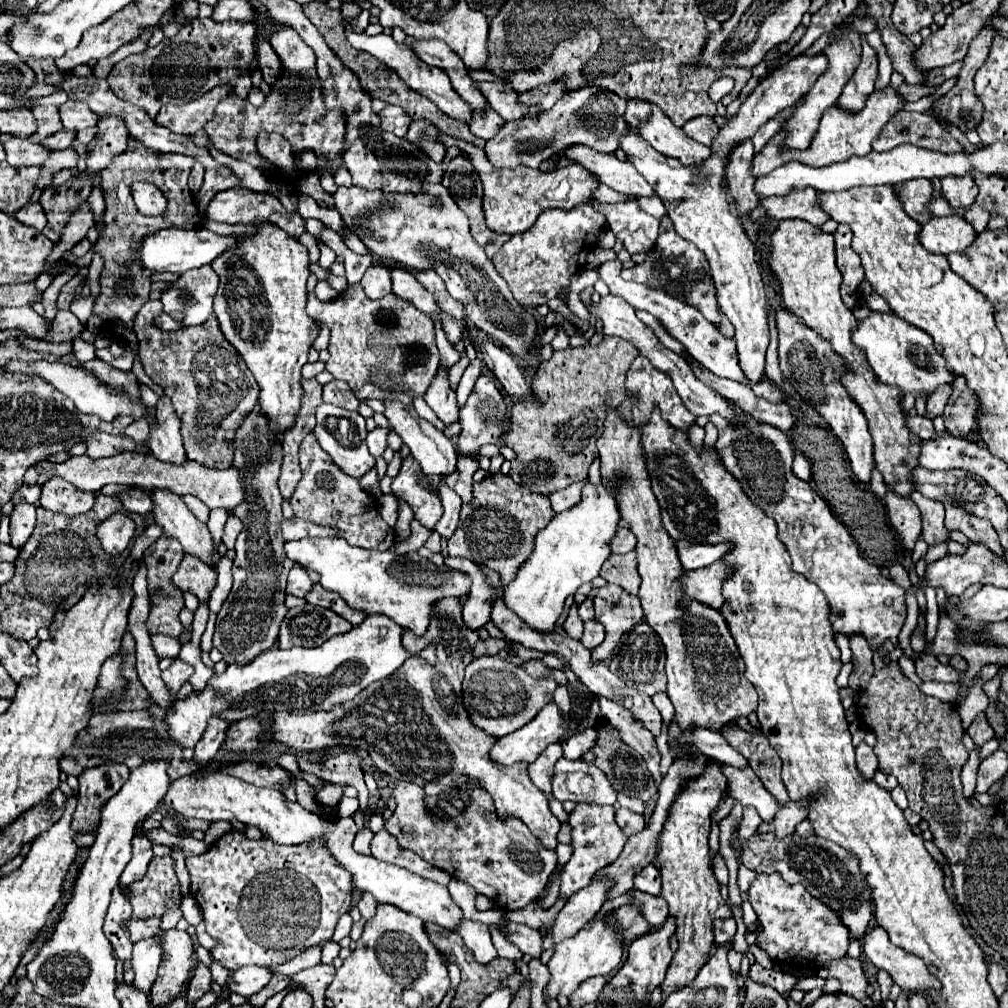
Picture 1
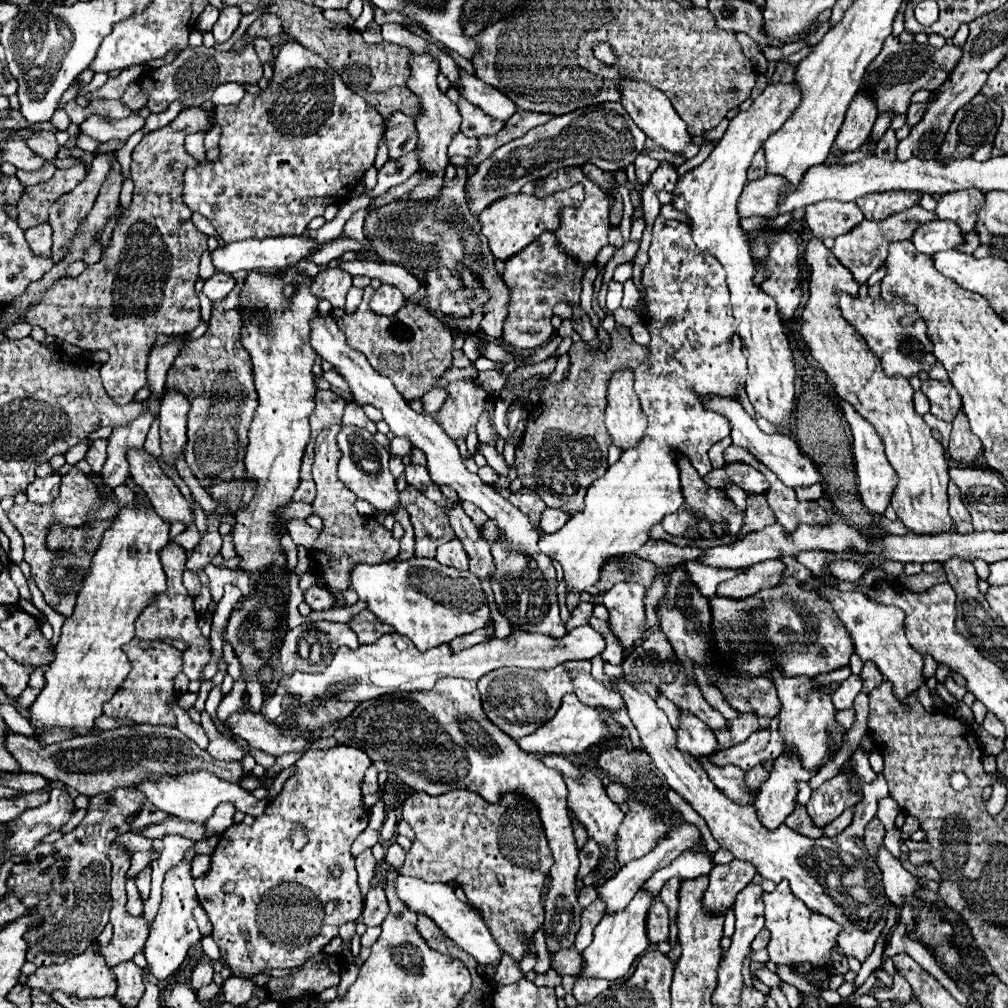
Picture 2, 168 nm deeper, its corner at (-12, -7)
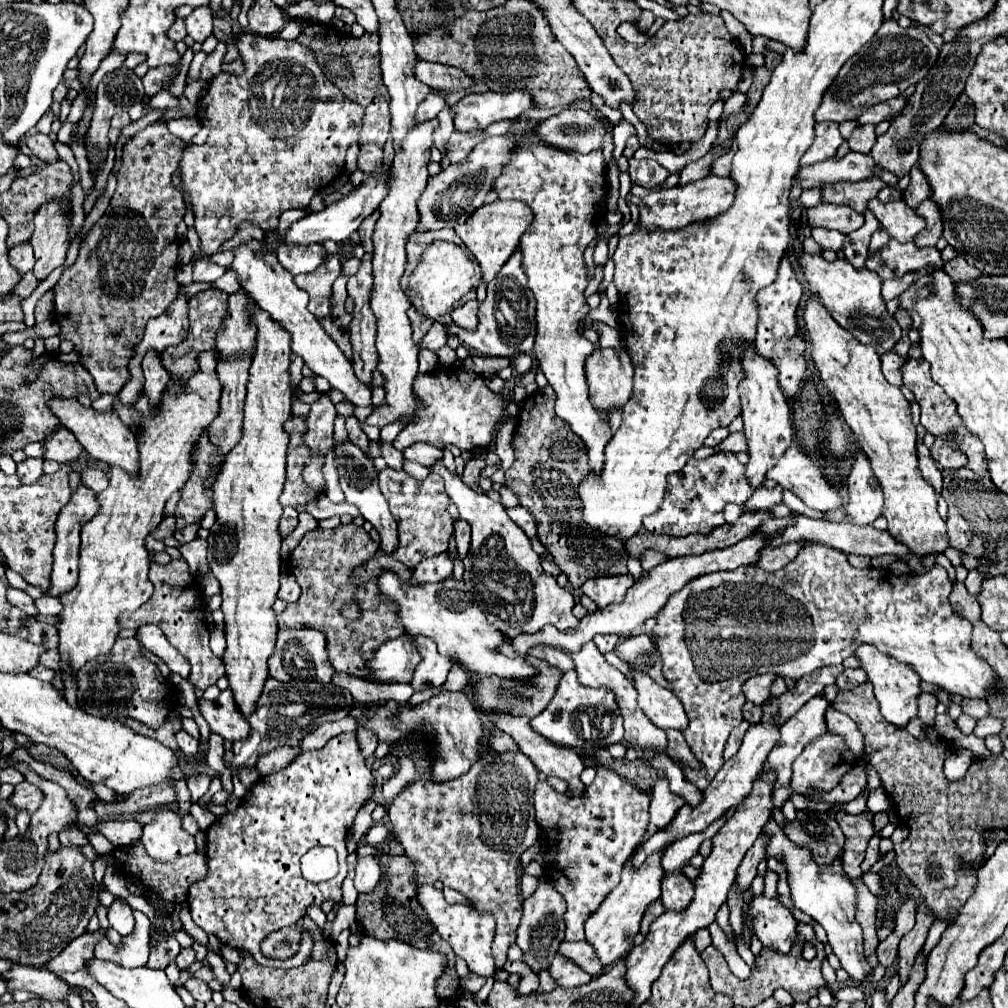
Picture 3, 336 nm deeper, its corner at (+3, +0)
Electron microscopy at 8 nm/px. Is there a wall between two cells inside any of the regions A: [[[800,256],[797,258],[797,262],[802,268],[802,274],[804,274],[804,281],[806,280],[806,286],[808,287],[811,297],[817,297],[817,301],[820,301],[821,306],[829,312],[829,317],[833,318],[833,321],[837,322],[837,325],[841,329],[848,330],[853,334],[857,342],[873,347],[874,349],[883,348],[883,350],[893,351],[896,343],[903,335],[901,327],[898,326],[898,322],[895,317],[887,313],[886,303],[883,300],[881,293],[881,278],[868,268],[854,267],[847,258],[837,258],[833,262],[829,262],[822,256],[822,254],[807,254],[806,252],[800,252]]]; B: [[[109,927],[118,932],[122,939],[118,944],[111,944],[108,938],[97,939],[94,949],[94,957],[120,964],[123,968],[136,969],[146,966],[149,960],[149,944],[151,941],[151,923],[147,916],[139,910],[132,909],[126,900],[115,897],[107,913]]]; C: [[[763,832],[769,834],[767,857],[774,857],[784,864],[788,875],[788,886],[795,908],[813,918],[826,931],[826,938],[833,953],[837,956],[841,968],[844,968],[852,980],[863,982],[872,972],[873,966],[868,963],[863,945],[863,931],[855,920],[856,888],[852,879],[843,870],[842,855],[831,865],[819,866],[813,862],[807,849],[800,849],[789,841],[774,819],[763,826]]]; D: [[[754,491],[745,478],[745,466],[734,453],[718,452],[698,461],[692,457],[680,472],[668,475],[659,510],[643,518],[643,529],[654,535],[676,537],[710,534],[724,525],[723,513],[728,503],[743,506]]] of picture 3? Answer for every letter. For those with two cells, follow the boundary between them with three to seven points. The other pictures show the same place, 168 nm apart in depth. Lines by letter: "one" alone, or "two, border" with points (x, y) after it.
A: one
B: two, border (133, 910), (131, 913), (134, 920), (132, 930), (122, 937)
C: one
D: one

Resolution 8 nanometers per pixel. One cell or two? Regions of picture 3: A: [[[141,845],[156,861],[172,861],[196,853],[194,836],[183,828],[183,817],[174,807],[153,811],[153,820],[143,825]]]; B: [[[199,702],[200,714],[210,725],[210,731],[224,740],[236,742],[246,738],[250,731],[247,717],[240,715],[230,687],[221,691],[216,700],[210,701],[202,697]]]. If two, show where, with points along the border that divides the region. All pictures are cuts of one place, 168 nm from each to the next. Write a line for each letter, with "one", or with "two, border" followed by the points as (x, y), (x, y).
A: one
B: one

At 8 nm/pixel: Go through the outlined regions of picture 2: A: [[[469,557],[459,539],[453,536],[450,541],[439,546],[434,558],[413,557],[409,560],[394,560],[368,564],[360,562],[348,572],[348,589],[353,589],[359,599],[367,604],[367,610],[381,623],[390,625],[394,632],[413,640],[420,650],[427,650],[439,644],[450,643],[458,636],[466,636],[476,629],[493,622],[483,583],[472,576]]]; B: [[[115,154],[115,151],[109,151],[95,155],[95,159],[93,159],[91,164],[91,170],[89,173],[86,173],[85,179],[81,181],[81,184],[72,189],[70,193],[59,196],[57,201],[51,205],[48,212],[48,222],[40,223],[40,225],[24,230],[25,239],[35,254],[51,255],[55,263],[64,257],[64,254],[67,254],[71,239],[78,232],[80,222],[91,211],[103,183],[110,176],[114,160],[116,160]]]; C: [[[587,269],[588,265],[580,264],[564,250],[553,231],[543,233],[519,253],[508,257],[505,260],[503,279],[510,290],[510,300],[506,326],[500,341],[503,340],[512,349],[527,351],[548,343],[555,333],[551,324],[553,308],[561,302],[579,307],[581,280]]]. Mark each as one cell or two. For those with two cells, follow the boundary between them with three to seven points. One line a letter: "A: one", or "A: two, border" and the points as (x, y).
A: two, border (433, 558), (436, 558), (442, 564), (455, 566), (460, 570), (467, 571)
B: two, border (48, 221), (52, 229), (50, 254)
C: one

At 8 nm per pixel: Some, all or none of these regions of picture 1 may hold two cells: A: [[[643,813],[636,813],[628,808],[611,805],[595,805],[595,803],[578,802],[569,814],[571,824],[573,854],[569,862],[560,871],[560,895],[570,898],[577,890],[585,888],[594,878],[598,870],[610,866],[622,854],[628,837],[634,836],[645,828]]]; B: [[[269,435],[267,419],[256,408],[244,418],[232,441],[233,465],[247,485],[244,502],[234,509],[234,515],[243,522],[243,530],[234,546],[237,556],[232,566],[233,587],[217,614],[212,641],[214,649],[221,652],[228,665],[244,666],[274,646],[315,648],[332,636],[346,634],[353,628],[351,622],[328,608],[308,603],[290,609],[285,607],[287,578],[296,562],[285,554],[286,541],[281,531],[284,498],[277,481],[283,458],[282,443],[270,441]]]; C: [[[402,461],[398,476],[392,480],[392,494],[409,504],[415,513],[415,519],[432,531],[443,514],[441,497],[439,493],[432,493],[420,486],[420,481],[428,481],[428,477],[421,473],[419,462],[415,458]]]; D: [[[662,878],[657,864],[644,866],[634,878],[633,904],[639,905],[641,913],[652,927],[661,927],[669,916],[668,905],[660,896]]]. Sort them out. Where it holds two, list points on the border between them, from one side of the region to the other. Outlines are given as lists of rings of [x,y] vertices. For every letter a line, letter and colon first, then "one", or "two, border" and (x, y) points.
A: two, border (617, 808), (614, 813), (615, 821), (618, 827), (628, 836)
B: two, border (288, 609), (279, 625), (275, 641), (277, 645)
C: one
D: two, border (633, 890), (637, 889), (659, 896)

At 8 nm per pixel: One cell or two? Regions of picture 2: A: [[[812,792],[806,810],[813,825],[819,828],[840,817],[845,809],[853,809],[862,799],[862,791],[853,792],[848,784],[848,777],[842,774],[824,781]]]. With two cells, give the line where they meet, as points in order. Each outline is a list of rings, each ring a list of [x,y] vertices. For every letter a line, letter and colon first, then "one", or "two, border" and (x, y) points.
A: one

